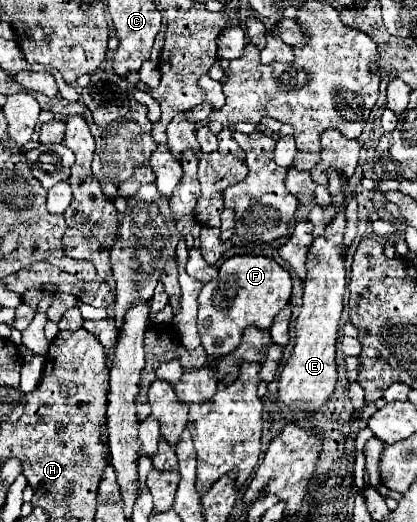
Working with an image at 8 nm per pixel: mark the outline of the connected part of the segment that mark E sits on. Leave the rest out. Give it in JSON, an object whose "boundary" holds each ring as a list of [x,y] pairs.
{"boundary":[[[341,210],[325,228],[321,236],[317,236],[307,254],[307,278],[305,278],[305,294],[299,318],[295,322],[295,350],[281,372],[279,380],[279,400],[287,406],[303,406],[309,412],[321,408],[333,394],[337,382],[337,362],[335,362],[335,342],[339,334],[339,318],[343,310],[345,296],[345,252],[343,252],[343,234],[345,234],[345,210]]]}

